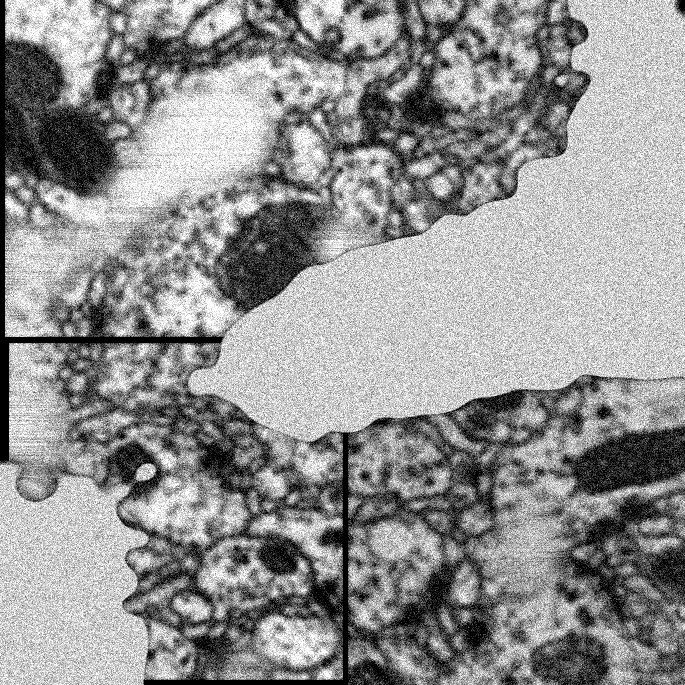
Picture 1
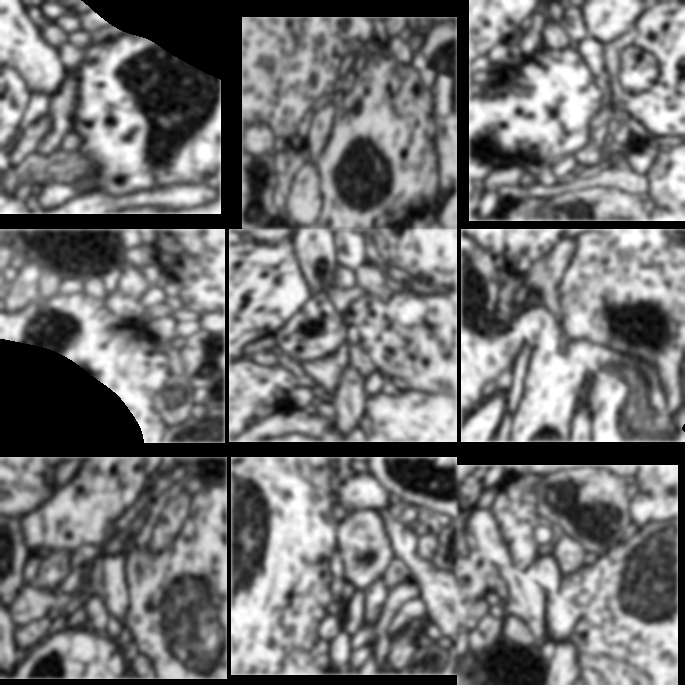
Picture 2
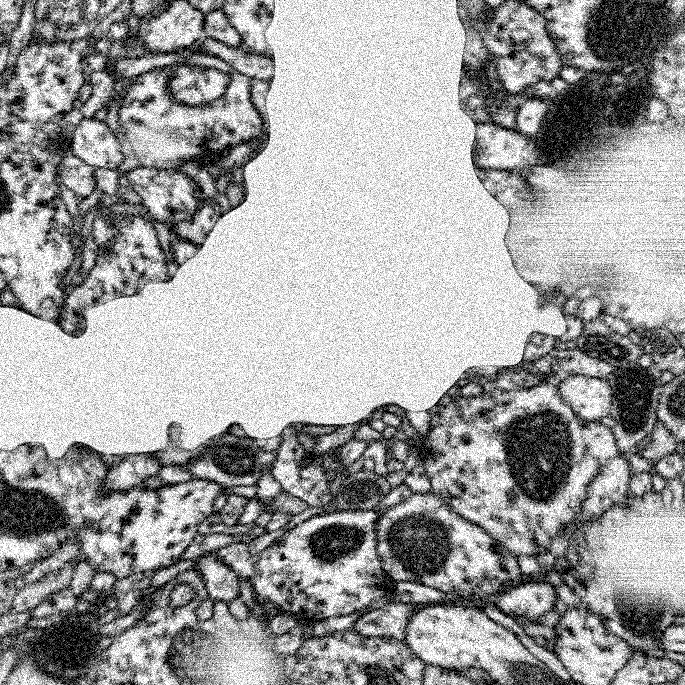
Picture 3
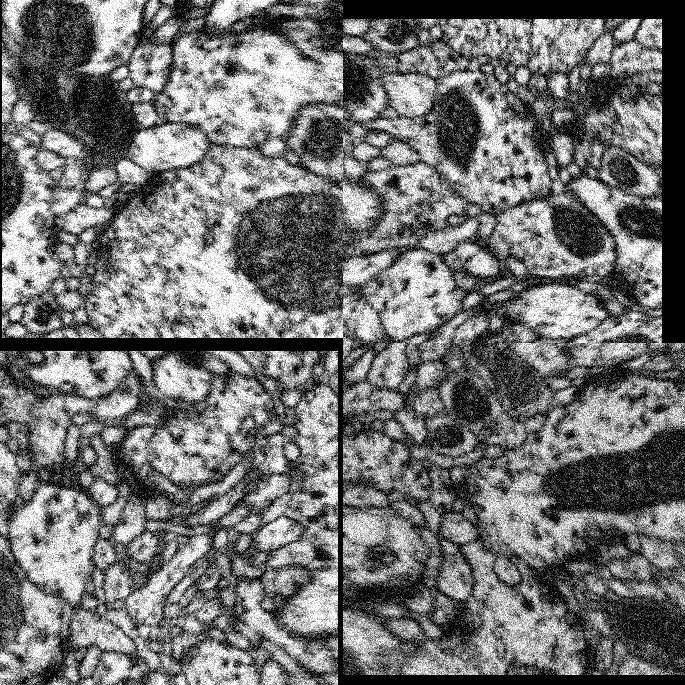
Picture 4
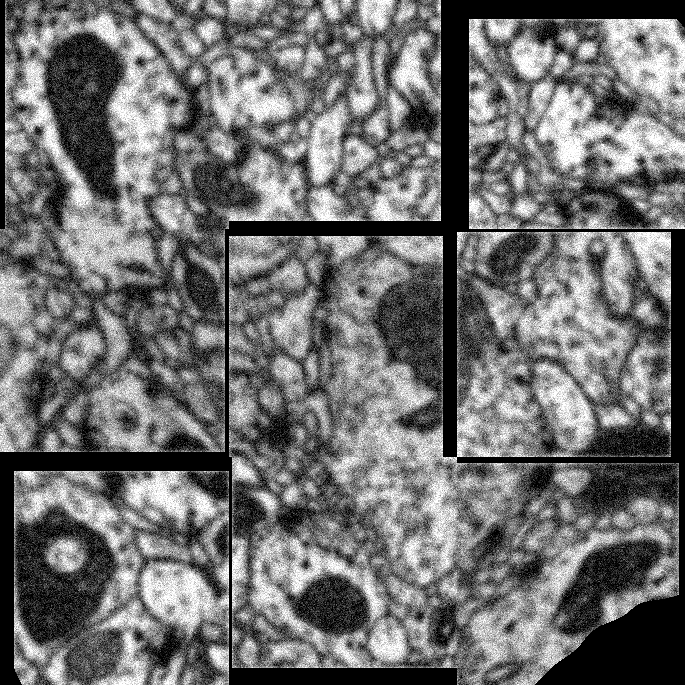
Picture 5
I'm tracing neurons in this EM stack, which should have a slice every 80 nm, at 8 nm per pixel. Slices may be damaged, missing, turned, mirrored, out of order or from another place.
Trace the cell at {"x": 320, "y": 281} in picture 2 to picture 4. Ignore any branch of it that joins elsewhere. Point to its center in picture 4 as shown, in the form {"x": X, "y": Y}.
{"x": 275, "y": 486}

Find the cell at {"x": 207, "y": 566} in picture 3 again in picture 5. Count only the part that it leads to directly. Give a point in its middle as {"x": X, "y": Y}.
{"x": 81, "y": 349}

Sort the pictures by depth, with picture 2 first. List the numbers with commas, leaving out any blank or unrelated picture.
2, 3, 5, 4, 1

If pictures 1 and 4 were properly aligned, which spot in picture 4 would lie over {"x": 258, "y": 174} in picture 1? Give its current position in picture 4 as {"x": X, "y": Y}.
{"x": 279, "y": 156}

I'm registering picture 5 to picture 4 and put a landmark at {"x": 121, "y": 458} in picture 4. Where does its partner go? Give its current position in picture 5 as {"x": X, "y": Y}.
{"x": 484, "y": 146}

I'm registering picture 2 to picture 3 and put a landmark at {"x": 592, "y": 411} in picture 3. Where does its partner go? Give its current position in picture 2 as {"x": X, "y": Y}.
{"x": 315, "y": 213}

